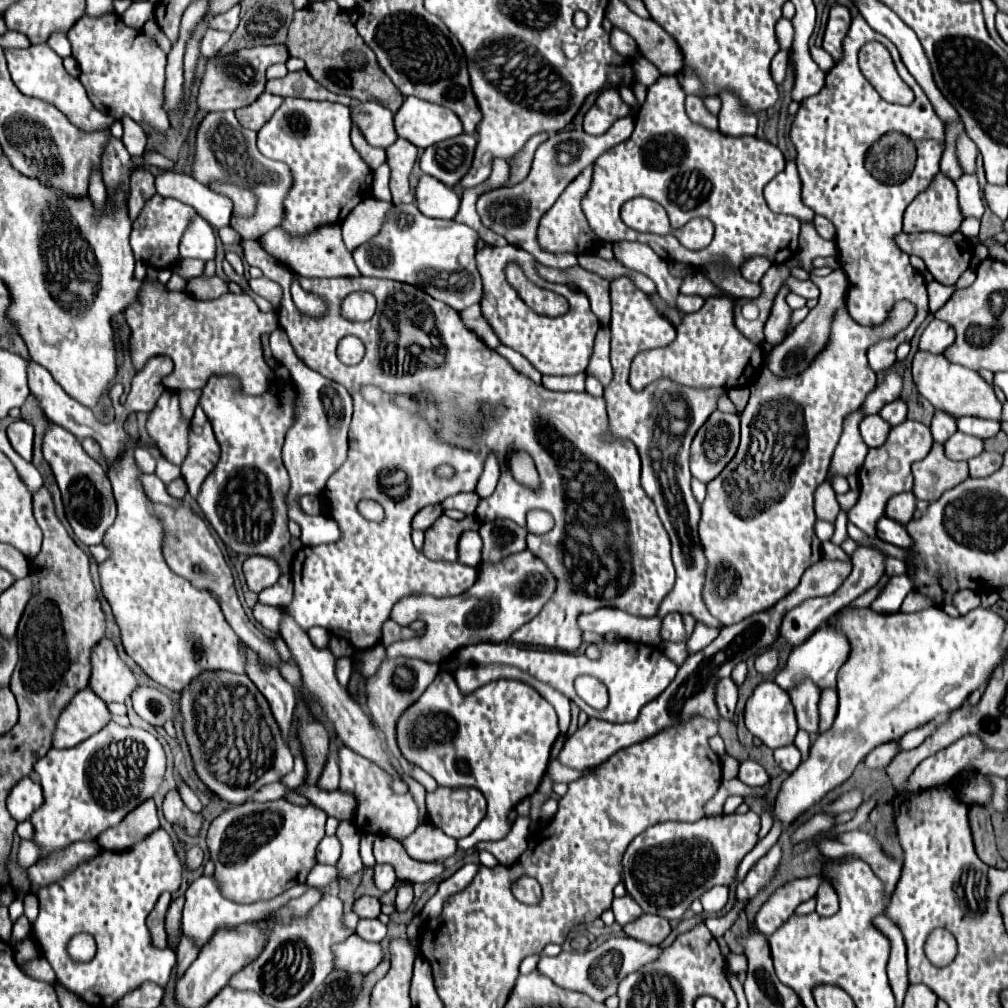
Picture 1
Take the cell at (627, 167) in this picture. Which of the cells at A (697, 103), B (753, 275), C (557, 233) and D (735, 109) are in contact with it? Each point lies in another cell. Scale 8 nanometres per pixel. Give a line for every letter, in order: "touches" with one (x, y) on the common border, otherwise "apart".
A: touches (693, 121)
B: touches (757, 255)
C: touches (583, 209)
D: touches (733, 135)

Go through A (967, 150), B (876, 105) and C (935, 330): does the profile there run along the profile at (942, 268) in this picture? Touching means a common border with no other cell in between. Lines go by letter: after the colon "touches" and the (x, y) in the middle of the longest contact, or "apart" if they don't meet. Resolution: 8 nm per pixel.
A: apart
B: touches (900, 246)
C: apart

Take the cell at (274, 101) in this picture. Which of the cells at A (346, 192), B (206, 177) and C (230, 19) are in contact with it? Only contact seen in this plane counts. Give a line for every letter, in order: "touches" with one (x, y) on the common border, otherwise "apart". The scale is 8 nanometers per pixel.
A: touches (273, 115)
B: touches (241, 124)
C: apart

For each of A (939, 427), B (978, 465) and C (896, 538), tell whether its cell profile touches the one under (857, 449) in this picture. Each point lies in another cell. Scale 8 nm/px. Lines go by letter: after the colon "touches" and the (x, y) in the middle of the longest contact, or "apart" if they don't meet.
A: apart
B: apart
C: apart

